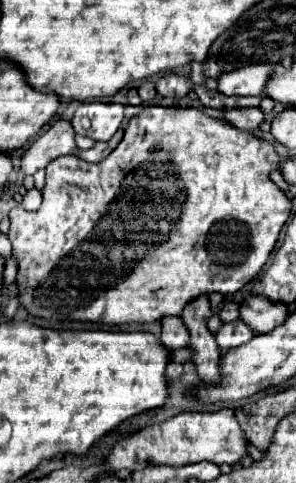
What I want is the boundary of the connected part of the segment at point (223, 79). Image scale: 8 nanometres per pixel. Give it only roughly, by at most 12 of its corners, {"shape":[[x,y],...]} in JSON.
{"shape":[[250,64],[220,76],[226,96],[266,96],[270,64]]}

